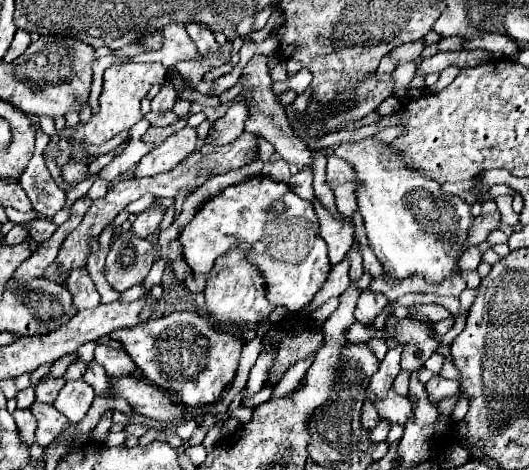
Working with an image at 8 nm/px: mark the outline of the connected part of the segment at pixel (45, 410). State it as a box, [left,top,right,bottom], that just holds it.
[31,403,69,445]

